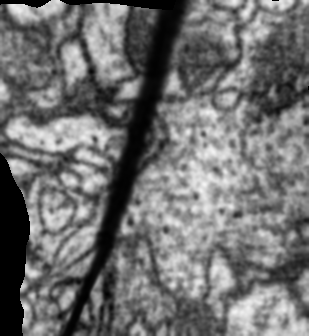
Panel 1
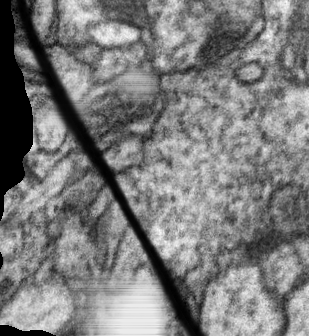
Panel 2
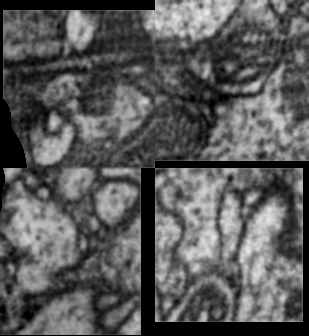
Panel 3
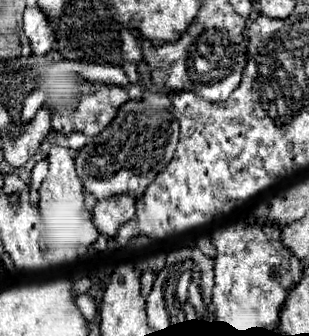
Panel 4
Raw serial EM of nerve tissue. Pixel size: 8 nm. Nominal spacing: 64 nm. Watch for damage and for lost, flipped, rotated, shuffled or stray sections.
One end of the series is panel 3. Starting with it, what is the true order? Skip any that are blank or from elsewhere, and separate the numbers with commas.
3, 4, 1, 2

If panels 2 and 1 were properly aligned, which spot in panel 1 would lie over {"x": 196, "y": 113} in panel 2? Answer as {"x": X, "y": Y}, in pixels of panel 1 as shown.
{"x": 188, "y": 141}

